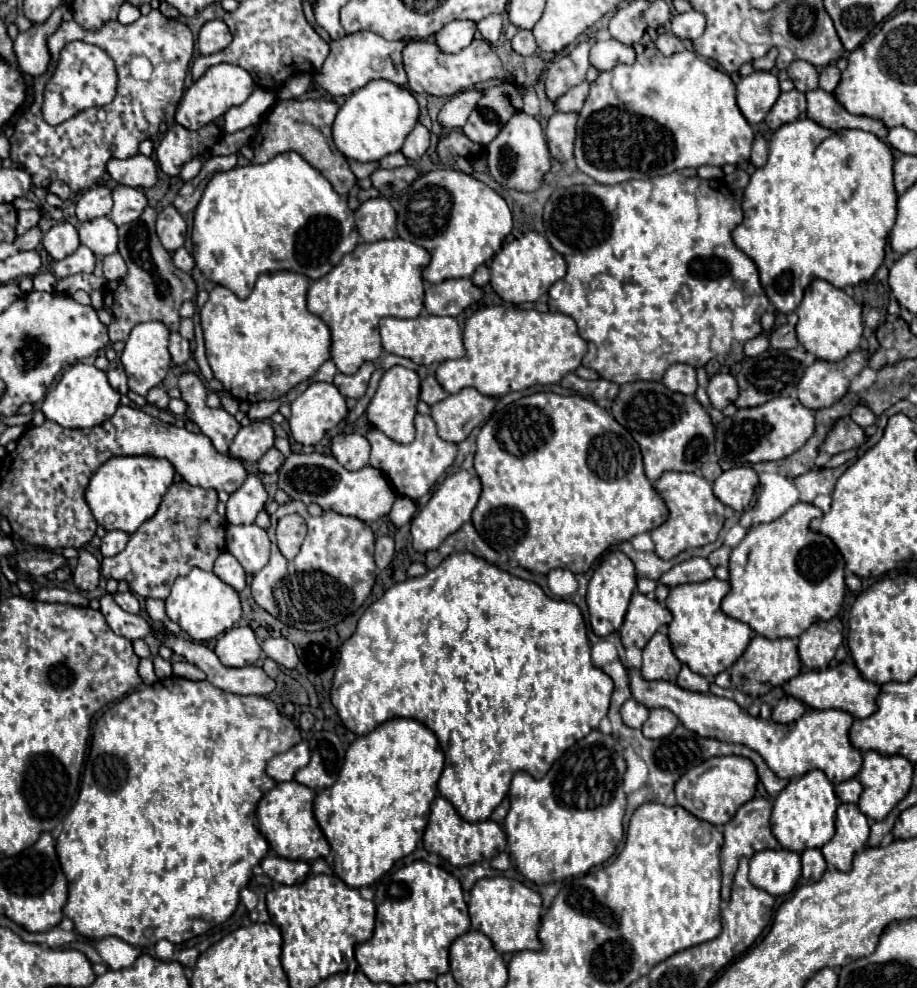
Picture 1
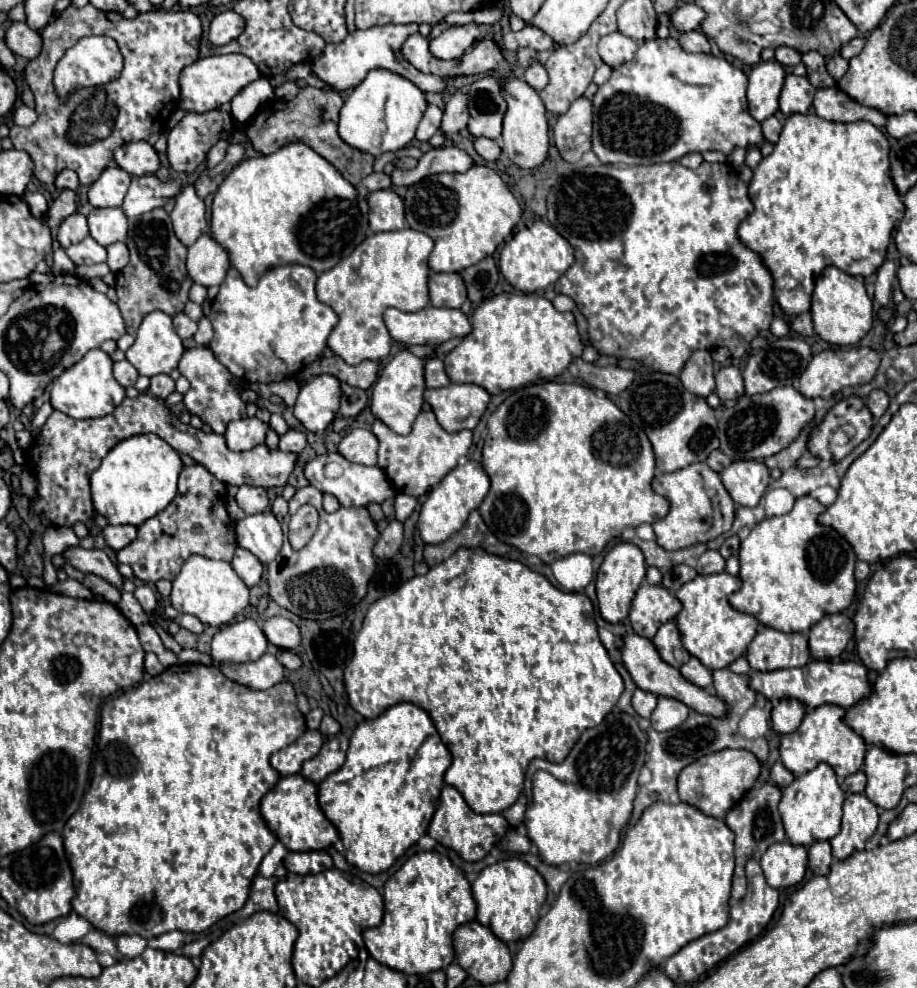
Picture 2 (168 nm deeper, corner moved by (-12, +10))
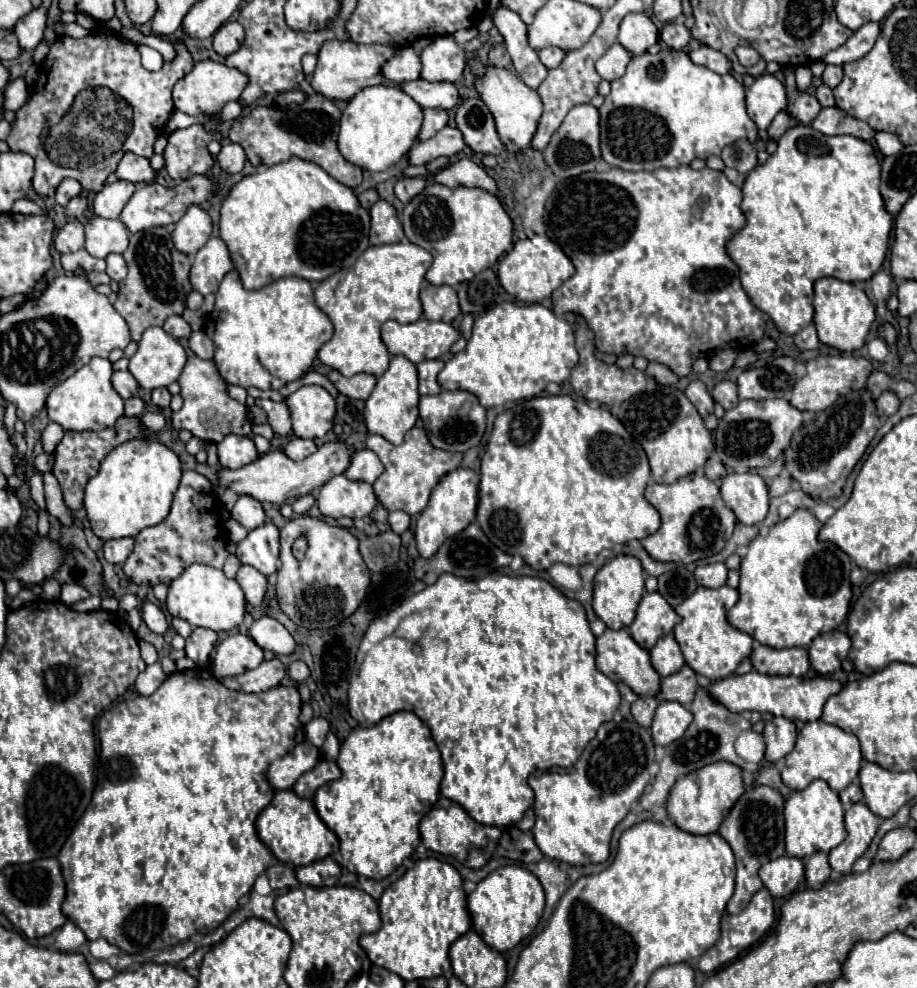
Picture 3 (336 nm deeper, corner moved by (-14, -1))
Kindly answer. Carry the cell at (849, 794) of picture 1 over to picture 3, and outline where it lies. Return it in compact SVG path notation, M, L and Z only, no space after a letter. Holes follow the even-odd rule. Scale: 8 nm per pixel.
M850 784L848 788L844 788L844 790L838 792L838 796L840 800L842 800L842 804L844 804L844 806L850 806L850 804L854 804L862 800L862 790L860 790L860 786L858 786L858 784Z

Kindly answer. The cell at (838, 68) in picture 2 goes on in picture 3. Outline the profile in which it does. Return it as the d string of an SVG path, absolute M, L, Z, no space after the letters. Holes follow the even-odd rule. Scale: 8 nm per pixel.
M828 64L824 74L822 74L822 82L830 88L836 88L840 84L840 80L842 80L842 66L830 66Z

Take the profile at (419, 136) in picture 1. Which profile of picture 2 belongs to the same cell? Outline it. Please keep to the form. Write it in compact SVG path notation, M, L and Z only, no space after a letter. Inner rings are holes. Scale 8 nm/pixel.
M428 105L424 117L422 117L420 125L418 125L416 139L422 141L422 143L428 143L430 137L440 131L440 121L442 121L442 111L436 105Z

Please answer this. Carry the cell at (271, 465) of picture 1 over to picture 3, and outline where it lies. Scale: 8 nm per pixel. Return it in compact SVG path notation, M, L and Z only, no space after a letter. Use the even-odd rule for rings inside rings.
M290 438L290 442L286 444L284 448L286 456L292 458L292 460L304 460L306 456L314 454L316 448L314 448L314 440L304 440L304 438Z

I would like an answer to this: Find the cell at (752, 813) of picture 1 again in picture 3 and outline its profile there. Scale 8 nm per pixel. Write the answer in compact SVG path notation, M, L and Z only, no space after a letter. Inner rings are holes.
M754 786L746 790L740 800L732 806L728 816L720 824L720 836L730 844L736 856L736 888L734 896L728 900L728 914L738 914L746 908L750 898L762 888L762 880L758 878L758 868L764 862L770 862L786 852L784 848L784 798L778 790L770 786Z

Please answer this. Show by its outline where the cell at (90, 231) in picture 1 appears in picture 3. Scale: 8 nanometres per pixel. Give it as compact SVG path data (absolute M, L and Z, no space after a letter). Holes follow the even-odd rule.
M90 218L86 224L86 252L96 258L106 258L112 252L122 254L128 248L128 228L120 220Z

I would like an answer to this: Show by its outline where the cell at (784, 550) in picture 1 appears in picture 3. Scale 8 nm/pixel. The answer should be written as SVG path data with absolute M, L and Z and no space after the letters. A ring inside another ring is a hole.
M796 510L784 522L778 522L770 528L766 536L756 536L748 554L740 566L740 600L734 608L728 610L728 622L750 634L760 644L770 648L792 648L792 646L810 646L810 642L830 630L836 630L848 616L850 600L852 600L852 584L850 584L850 558L832 542L820 542L818 530L822 524L810 510Z

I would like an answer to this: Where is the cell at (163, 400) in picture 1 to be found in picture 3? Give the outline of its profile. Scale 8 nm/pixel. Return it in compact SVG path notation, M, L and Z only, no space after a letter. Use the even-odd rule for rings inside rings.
M156 388L152 390L152 404L158 408L168 408L170 406L170 392L166 388Z

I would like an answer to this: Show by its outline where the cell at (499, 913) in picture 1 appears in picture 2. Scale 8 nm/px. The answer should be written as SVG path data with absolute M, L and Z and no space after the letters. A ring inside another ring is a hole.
M504 859L482 869L482 873L472 883L472 893L478 905L476 919L486 925L500 941L510 943L526 939L534 933L540 907L546 901L546 881L522 859Z

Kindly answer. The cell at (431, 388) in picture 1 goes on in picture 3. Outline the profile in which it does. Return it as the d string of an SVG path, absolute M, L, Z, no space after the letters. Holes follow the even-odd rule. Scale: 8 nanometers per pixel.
M440 358L424 360L416 366L418 368L418 390L420 390L420 394L438 394L442 390L438 380L436 380L442 366L444 366L444 360L440 360Z

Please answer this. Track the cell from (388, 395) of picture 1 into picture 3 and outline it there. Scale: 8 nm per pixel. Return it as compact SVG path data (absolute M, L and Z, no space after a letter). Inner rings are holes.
M394 356L390 360L388 370L378 378L372 394L366 398L364 406L364 422L370 434L378 434L392 444L402 444L404 434L414 426L418 420L418 370L416 366L404 358Z

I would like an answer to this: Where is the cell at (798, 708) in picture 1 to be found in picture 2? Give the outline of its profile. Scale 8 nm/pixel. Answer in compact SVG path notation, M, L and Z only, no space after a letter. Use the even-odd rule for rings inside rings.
M780 699L780 703L772 709L772 723L776 733L792 733L798 729L802 717L806 713L806 707L798 699Z

